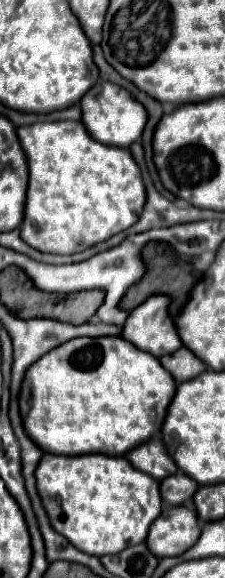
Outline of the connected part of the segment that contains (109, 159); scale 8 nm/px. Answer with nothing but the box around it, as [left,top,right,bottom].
[16,121,146,255]

